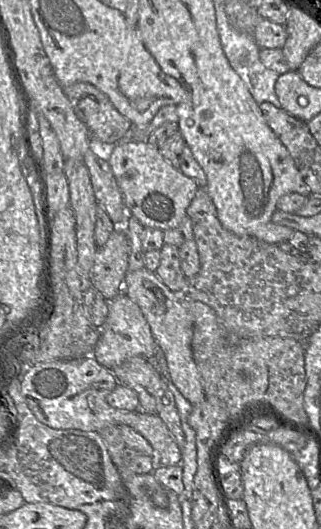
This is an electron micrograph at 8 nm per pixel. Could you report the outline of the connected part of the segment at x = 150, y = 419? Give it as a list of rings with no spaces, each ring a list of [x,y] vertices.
[[[143,413],[143,417],[120,419],[122,420],[114,420],[114,423],[128,426],[147,439],[154,452],[151,457],[157,462],[157,465],[181,464],[182,449],[157,413]]]

